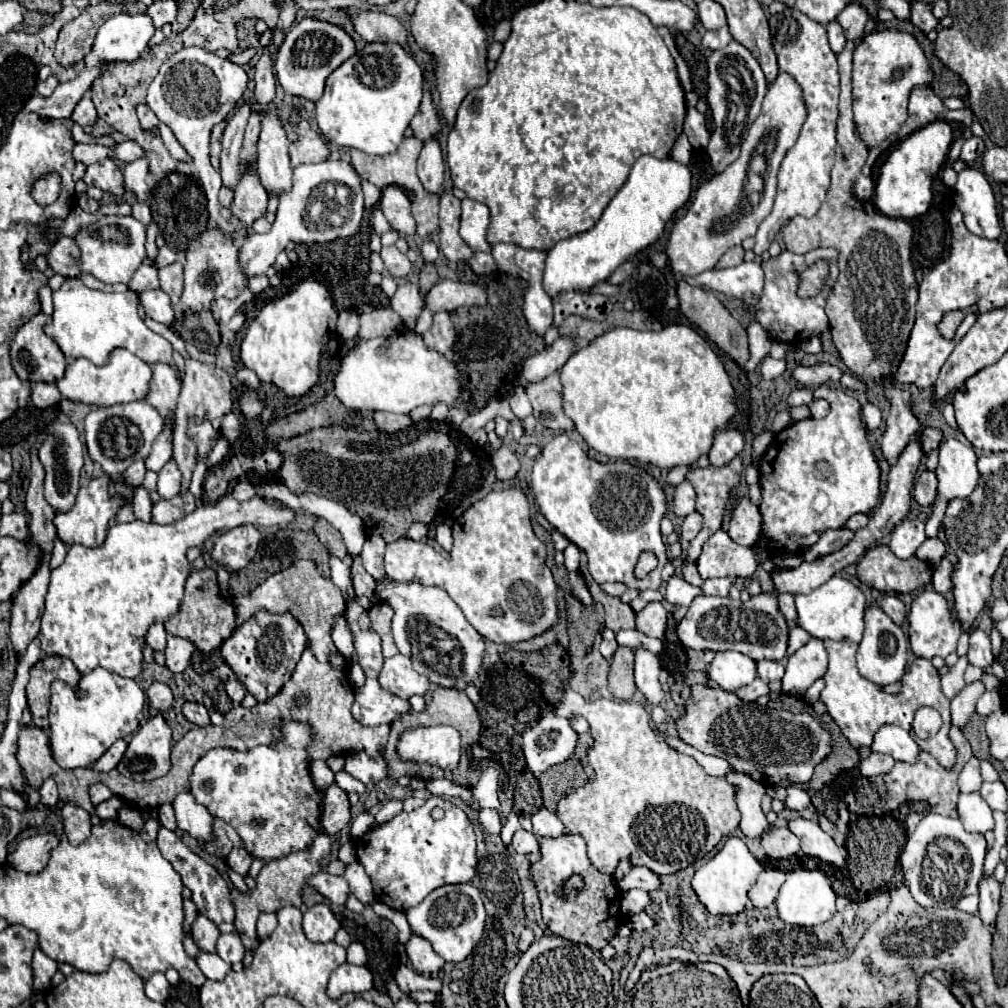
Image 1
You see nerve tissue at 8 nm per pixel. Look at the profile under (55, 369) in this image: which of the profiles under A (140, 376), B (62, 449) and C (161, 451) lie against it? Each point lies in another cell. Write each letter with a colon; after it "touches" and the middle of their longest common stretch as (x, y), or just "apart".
A: touches (64, 373)
B: apart
C: apart

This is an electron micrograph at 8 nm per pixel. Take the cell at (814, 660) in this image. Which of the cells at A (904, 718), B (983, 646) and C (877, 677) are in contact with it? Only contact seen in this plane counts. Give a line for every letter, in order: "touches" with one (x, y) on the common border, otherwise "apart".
A: touches (827, 657)
B: apart
C: apart

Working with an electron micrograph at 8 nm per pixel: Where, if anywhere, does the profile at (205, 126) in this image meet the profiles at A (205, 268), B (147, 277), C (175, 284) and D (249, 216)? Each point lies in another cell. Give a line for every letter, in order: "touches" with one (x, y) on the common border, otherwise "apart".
A: touches (225, 231)
B: apart
C: apart
D: touches (238, 219)

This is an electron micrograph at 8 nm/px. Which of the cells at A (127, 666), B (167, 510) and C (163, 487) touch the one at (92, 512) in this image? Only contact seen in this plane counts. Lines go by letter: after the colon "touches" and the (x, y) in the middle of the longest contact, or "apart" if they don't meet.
A: touches (89, 546)
B: apart
C: apart

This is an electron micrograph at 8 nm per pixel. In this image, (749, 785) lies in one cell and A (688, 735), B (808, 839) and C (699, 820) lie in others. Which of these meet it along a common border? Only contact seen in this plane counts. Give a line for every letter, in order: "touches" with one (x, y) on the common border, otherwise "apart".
A: touches (749, 776)
B: apart
C: touches (734, 799)

